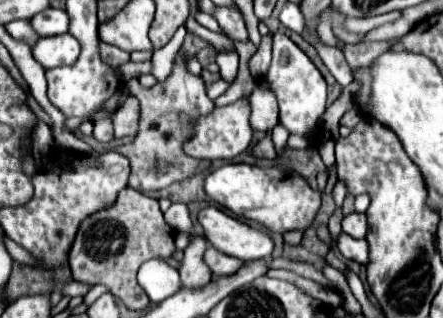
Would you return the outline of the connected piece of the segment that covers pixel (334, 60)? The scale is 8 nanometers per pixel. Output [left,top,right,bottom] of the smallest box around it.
[315,41,353,87]

